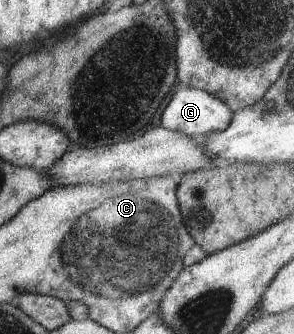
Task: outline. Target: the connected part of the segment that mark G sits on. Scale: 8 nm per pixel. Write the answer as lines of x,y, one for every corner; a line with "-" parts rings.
180,86
179,90
173,93
159,117
161,128
171,130
172,132
179,132
194,139
205,137
206,134
212,132
221,131
231,121
232,111
225,103
206,91
185,86

